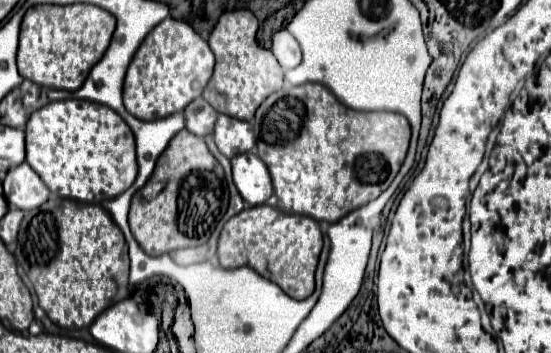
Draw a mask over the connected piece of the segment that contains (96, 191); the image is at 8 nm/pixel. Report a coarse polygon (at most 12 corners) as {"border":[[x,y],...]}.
{"border":[[97,102],[33,112],[27,164],[101,204],[137,178],[135,136]]}

